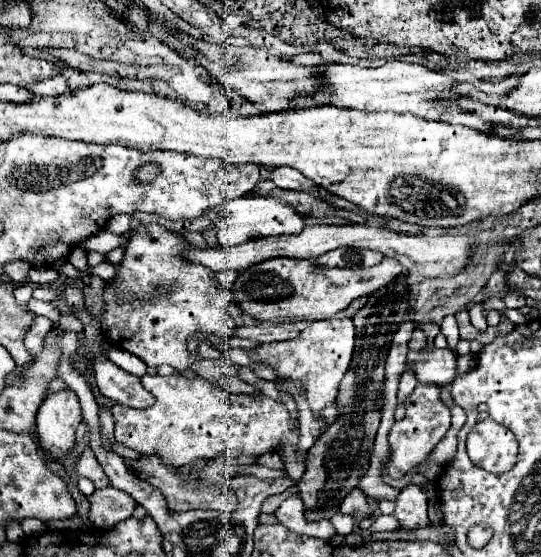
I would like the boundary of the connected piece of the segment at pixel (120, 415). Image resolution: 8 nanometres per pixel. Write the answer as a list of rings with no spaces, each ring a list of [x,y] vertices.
[[[182,374],[172,376],[142,376],[142,386],[152,392],[156,402],[148,408],[128,408],[128,406],[112,406],[112,414],[116,420],[116,442],[138,450],[144,456],[160,456],[166,466],[186,466],[198,458],[216,458],[226,450],[240,450],[252,456],[262,456],[266,452],[278,450],[282,444],[298,444],[300,428],[298,418],[290,418],[286,406],[262,392],[256,394],[226,394],[216,384],[204,380],[202,376],[186,378]]]

